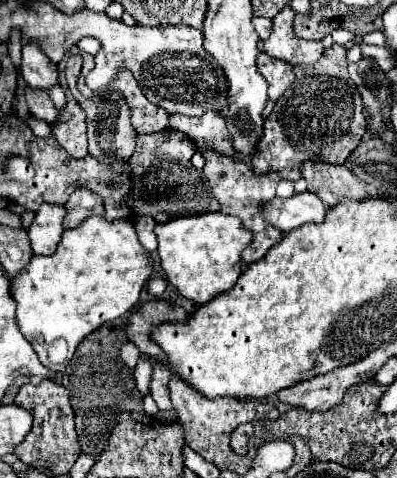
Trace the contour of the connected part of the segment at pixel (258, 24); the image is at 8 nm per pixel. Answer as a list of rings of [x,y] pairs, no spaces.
[[[253,18],[253,26],[261,40],[267,40],[271,34],[271,20],[269,18]]]

